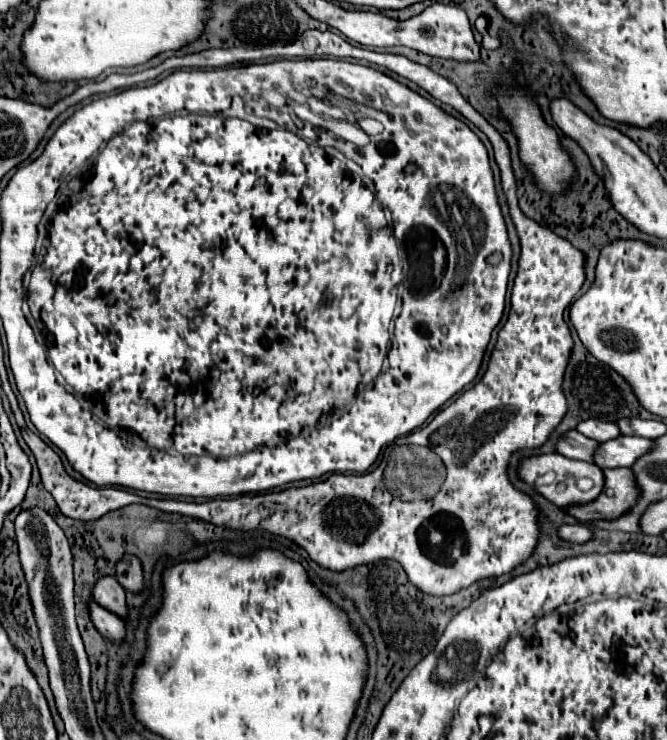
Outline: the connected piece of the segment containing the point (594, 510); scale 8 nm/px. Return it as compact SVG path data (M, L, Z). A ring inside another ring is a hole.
M606 469L604 473L606 485L594 501L588 501L586 505L570 505L570 509L564 509L580 523L594 519L616 519L626 513L638 497L638 487L630 469Z

